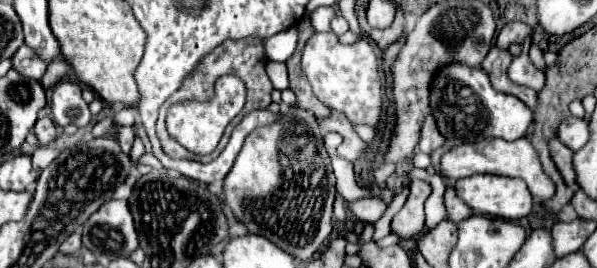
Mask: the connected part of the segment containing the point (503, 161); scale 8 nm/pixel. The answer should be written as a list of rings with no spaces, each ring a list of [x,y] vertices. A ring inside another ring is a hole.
[[[485,138],[481,142],[455,146],[441,156],[441,176],[445,180],[457,182],[459,178],[467,178],[467,176],[473,176],[473,174],[499,174],[499,176],[513,176],[513,178],[517,176],[517,178],[525,180],[531,194],[539,200],[551,198],[555,194],[553,182],[541,170],[539,156],[537,156],[537,152],[533,150],[533,146],[527,138],[519,138],[519,140],[513,140],[513,142],[507,142],[507,140],[501,140],[501,138]]]

